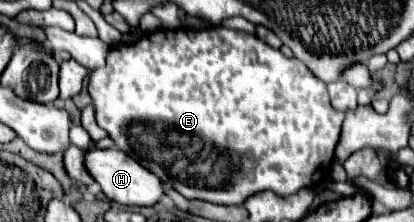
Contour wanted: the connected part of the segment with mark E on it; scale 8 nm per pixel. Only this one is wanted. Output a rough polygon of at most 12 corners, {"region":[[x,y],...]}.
{"region":[[227,27],[117,43],[101,129],[187,199],[315,187],[343,113]]}

